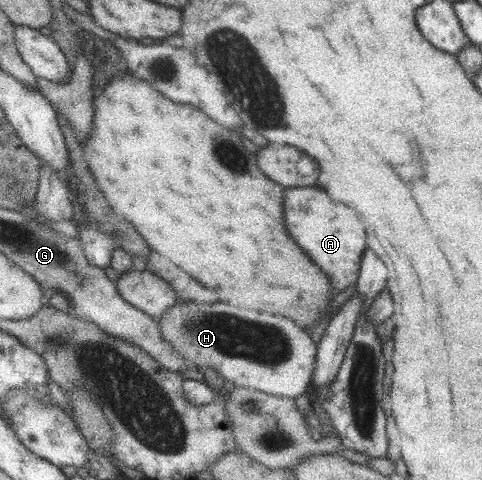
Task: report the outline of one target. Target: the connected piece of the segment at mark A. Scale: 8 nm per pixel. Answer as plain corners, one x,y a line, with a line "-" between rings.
287,188
283,196
283,224
297,246
319,266
330,282
330,294
353,286
357,281
359,258
365,250
363,224
349,206
333,202
317,188

